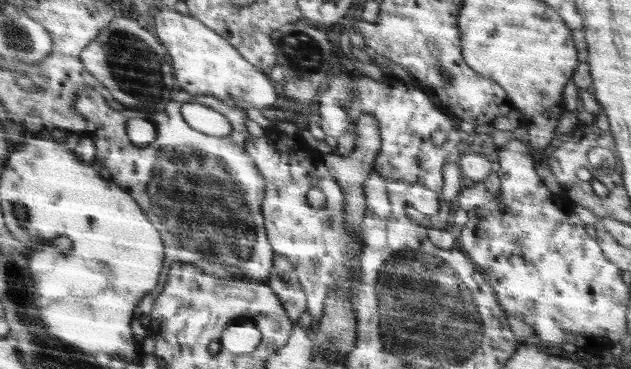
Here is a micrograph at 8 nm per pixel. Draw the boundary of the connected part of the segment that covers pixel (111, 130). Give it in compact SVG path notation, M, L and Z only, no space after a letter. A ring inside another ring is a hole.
M83 90L76 100L76 113L84 117L83 134L94 142L96 156L102 156L102 166L112 174L112 180L116 180L122 190L132 192L132 198L148 214L152 224L164 232L165 261L158 286L150 291L150 296L140 300L141 314L151 313L155 298L167 284L169 270L175 264L191 264L219 279L266 282L270 278L275 250L270 248L263 208L260 208L265 180L244 150L244 142L249 138L244 126L244 110L230 108L210 94L192 96L188 92L178 92L172 102L166 104L164 112L152 116L156 142L142 148L136 148L126 138L126 122L134 118L134 110L116 112L100 92ZM186 102L200 102L224 114L234 128L232 134L228 138L216 138L190 128L180 114L182 104ZM244 194L248 200L244 200Z

